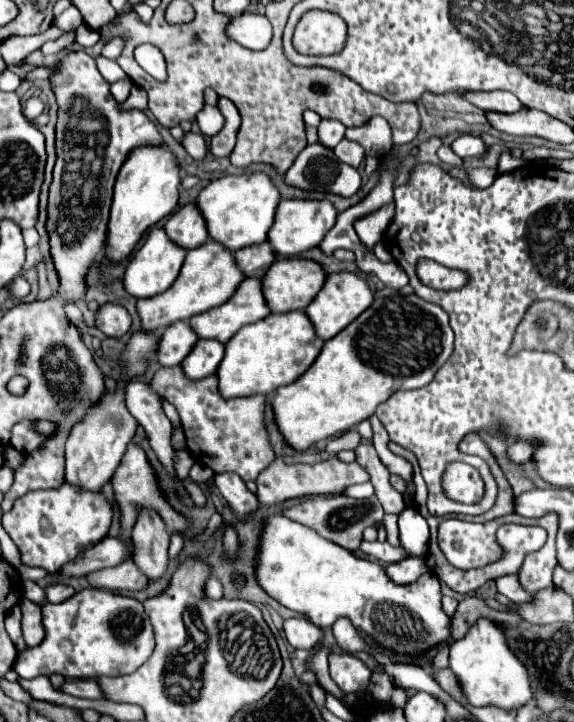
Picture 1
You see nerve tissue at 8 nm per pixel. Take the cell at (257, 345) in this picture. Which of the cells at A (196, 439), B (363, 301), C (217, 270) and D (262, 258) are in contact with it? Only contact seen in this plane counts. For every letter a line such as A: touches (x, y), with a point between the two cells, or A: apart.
A: touches (238, 396)
B: touches (313, 326)
C: apart
D: apart

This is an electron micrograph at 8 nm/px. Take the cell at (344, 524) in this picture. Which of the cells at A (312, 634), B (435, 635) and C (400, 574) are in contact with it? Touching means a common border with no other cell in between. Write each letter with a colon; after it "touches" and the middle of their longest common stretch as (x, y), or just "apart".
A: apart
B: touches (317, 533)
C: apart

